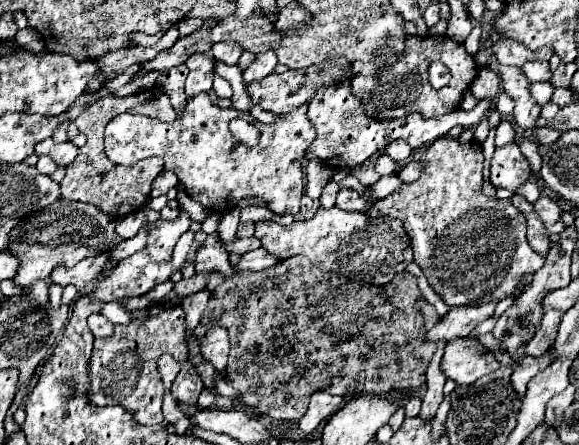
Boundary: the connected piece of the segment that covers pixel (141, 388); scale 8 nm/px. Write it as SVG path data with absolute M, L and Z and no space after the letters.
M152 303L146 309L134 311L134 321L128 327L116 325L112 337L94 341L90 361L90 399L96 405L122 405L142 425L160 425L164 419L164 383L156 363L164 353L174 355L178 363L188 359L188 345L184 341L184 309L180 305L168 309L162 303Z

